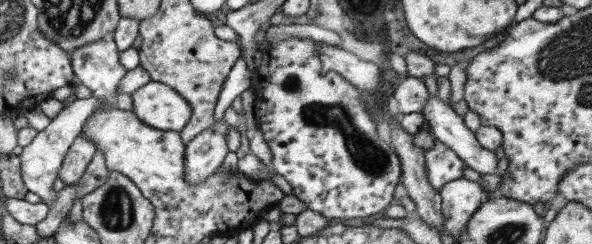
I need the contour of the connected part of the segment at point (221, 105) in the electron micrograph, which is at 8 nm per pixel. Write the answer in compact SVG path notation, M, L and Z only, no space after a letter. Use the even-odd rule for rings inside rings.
M238 57L238 60L234 63L234 66L227 74L226 80L221 85L216 103L213 109L213 119L222 119L223 113L230 106L230 103L242 93L245 89L248 89L251 84L250 72L247 70L247 66L243 57Z

